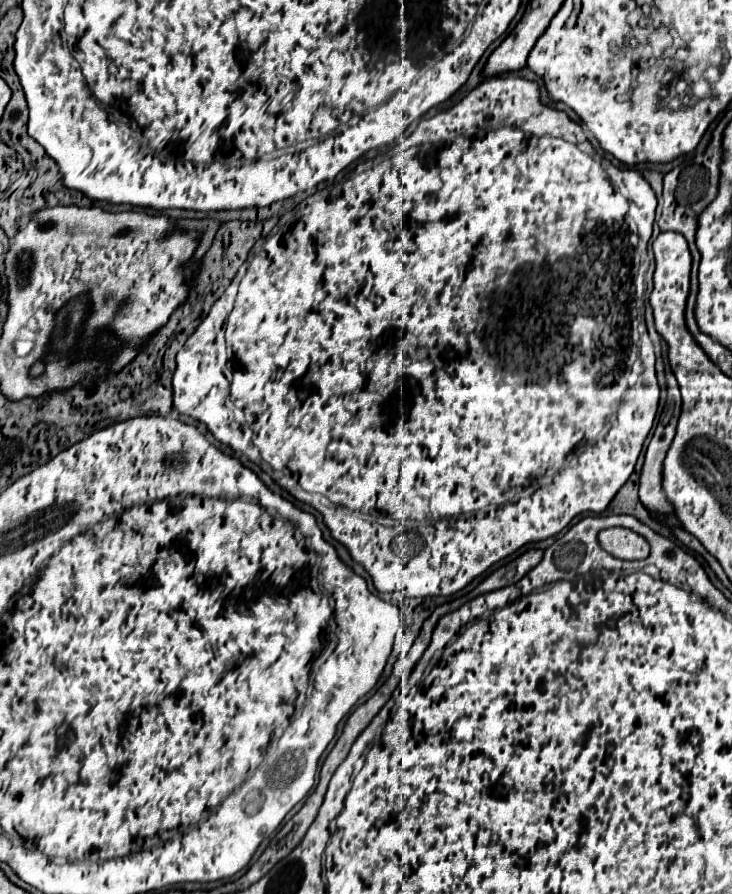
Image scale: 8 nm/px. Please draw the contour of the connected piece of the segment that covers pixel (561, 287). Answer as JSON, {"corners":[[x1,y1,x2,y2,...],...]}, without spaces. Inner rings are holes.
{"corners":[[514,76,484,80,450,110,422,120,418,128,400,142,400,146,390,148,374,160,362,162,344,182,328,186,322,196,308,198,292,212,284,214,262,252,254,260,246,260,245,269,250,266,246,276,243,265,228,290,210,308,208,316,200,322,176,356,178,366,172,379,173,407,180,414,204,422,222,444,236,450,242,428,234,420,232,410,226,408,230,392,232,404,242,408,246,414,246,422,254,432,252,442,262,460,274,470,296,478,302,490,326,496,326,502,310,506,324,516,332,538,342,542,352,560,366,568,378,592,398,590,408,598,452,596,490,566,512,556,518,548,558,534,578,514,604,512,636,466,638,454,654,424,660,400,656,357,644,319,644,306,638,308,638,357,631,368,626,368,632,348,630,314,634,300,634,276,638,272,638,252,642,260,642,244,646,254,646,242,652,236,656,196,637,169,617,168,610,163,609,174,601,163,594,162,584,152,595,152,595,149,586,139,580,124,570,119,566,112,544,106,536,82],[632,204,638,206,638,212,630,212]]}

